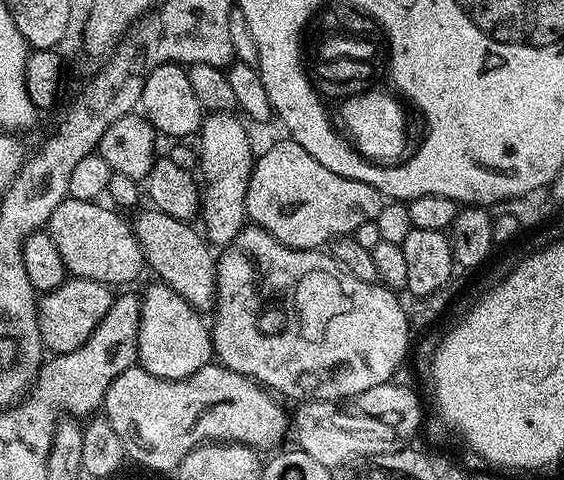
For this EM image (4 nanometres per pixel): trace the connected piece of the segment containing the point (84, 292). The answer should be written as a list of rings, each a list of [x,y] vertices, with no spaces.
[[[71,277],[61,283],[53,291],[42,294],[38,298],[39,307],[39,334],[43,340],[44,350],[53,351],[58,355],[77,351],[93,335],[97,323],[105,319],[113,300],[112,286],[102,285],[93,279]]]

